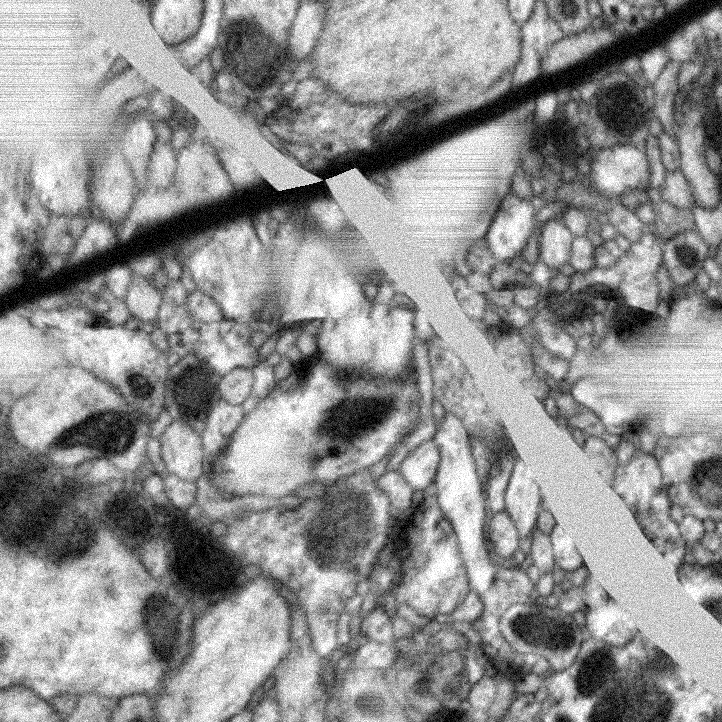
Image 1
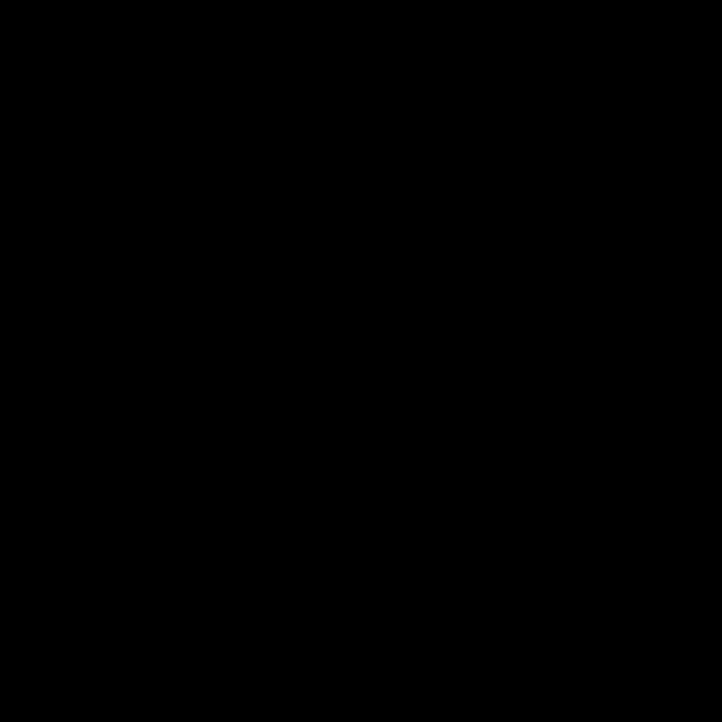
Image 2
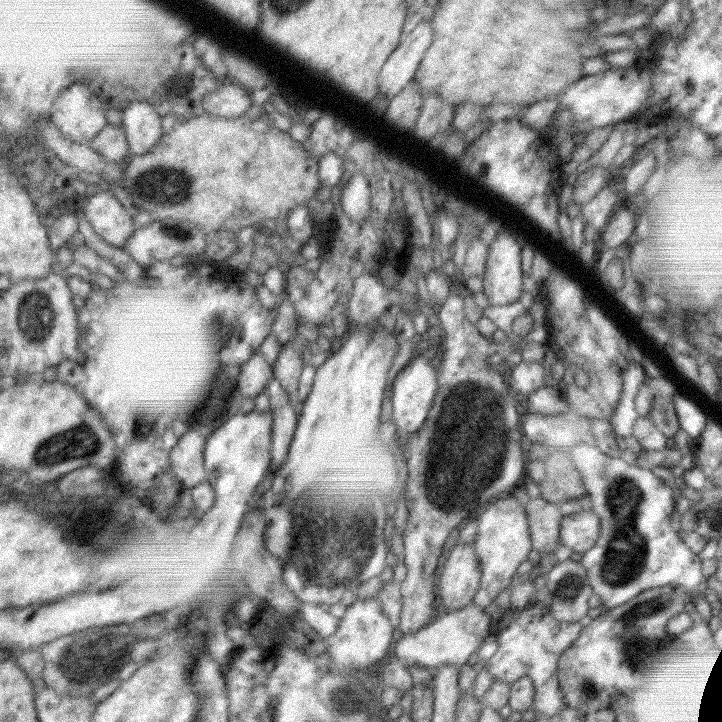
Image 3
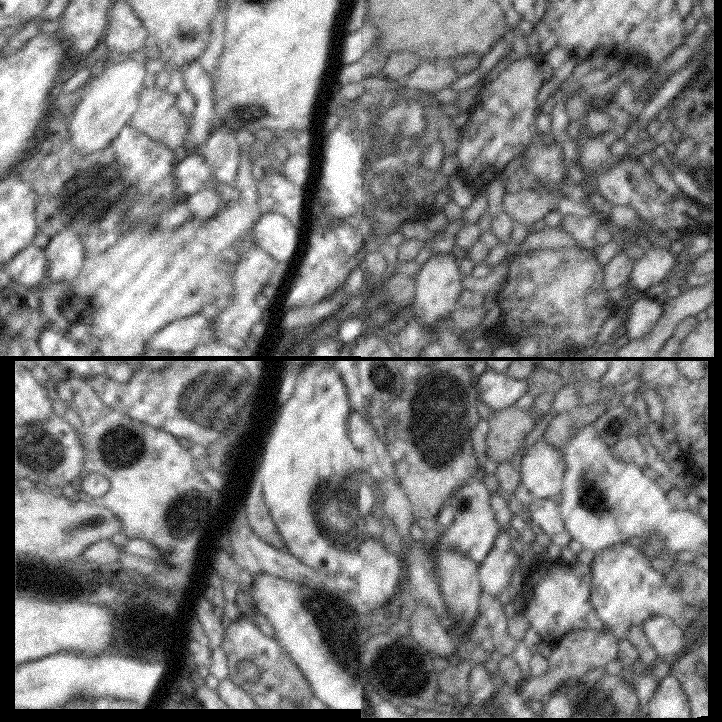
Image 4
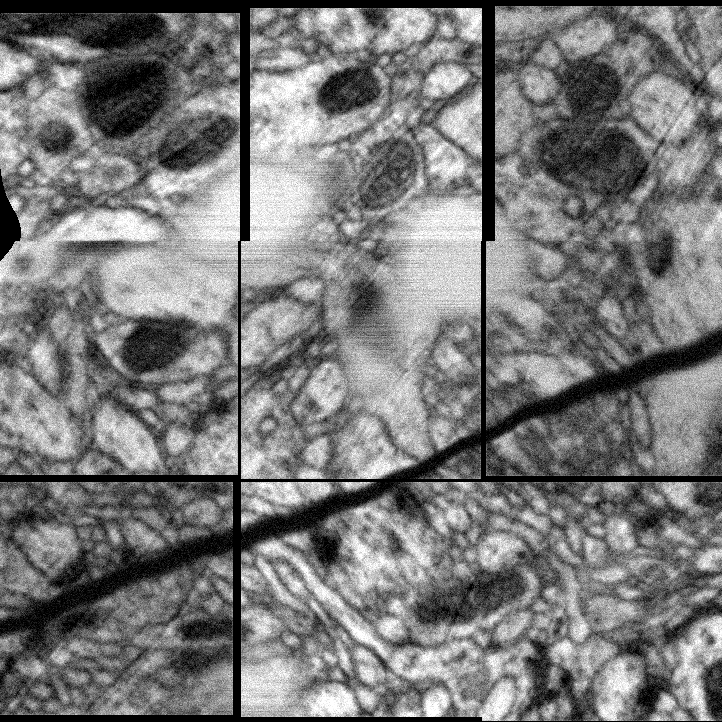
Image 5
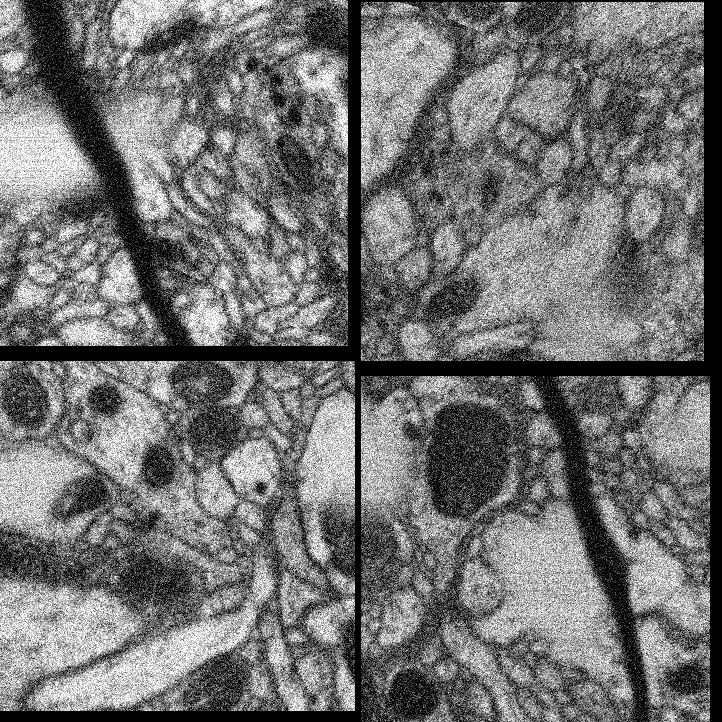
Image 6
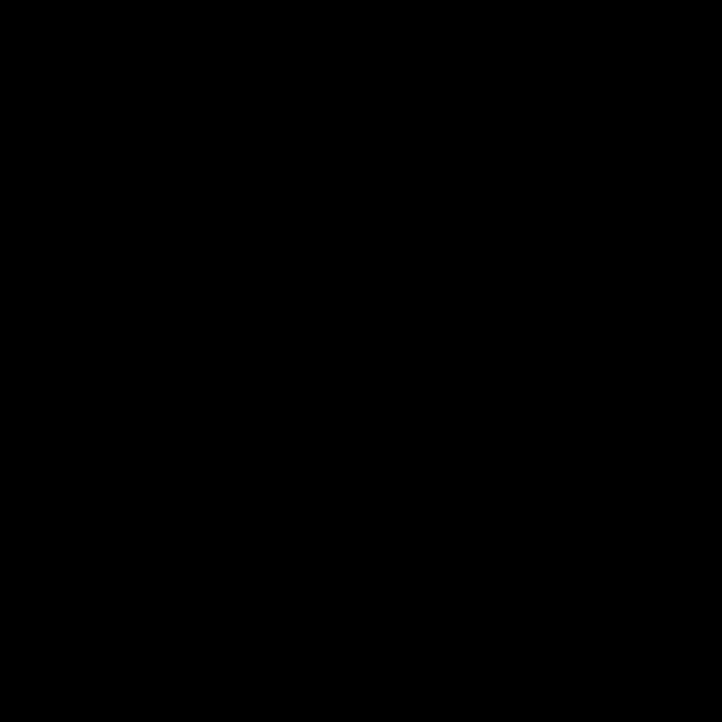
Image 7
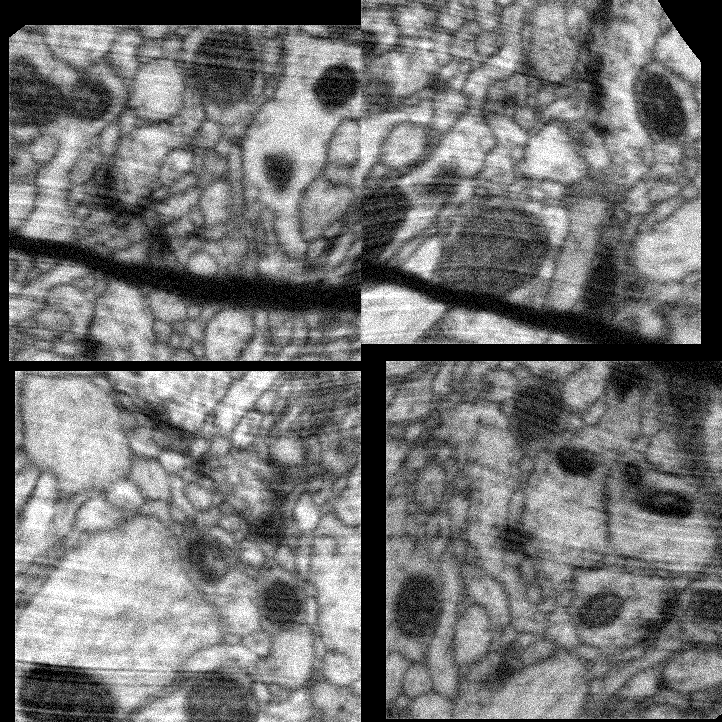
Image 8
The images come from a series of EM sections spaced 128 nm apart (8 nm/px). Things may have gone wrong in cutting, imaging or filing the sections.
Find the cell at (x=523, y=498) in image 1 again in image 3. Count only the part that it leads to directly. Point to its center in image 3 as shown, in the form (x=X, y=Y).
(x=502, y=543)

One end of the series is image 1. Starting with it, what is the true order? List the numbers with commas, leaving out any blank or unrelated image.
1, 8, 3, 6, 4, 5

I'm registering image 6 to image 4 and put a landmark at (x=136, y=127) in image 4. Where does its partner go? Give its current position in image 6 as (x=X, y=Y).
(x=506, y=126)

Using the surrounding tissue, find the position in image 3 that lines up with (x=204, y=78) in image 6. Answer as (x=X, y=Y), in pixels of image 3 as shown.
(x=653, y=180)

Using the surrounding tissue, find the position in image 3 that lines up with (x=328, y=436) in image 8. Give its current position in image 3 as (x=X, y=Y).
(x=374, y=248)

